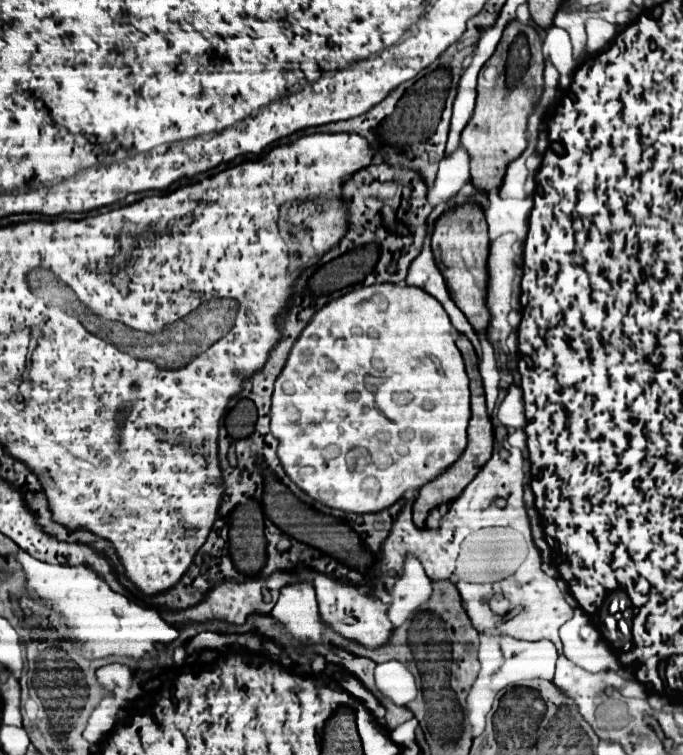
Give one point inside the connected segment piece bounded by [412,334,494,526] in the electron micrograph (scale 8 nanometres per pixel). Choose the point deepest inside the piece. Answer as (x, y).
(446, 486)

